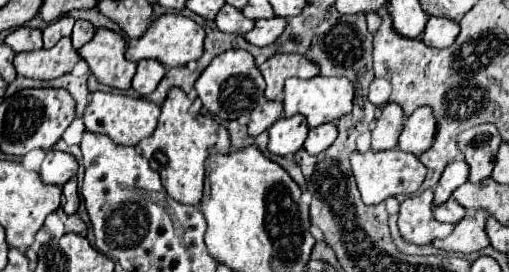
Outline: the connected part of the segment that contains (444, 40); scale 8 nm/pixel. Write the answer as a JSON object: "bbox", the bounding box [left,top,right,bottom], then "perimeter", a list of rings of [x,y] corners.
{"bbox":[422,18,458,48],"perimeter":[[[428,18],[426,28],[422,32],[422,42],[432,48],[448,48],[458,36],[458,24],[448,18]]]}

